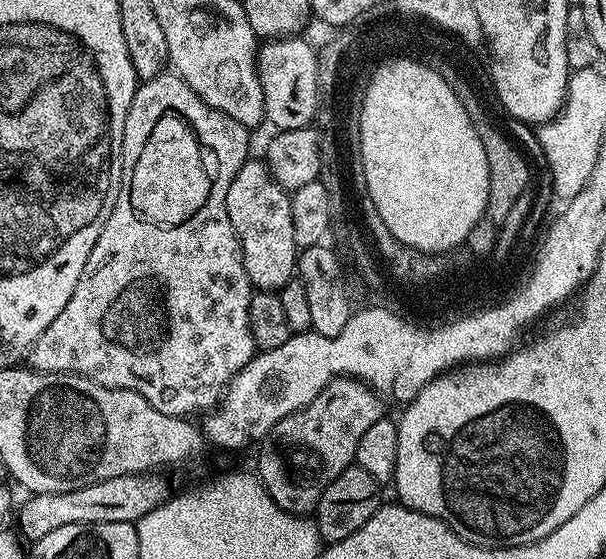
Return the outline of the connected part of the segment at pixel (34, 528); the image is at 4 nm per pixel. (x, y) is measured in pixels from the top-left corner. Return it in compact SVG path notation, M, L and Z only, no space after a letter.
M159 472L146 474L126 474L113 476L109 480L101 480L89 484L85 488L77 488L73 492L45 492L44 494L31 494L28 502L19 510L19 526L23 529L22 537L34 540L41 536L49 536L56 528L65 528L65 524L93 524L94 522L133 522L138 523L153 508L167 501L169 491L164 475Z

